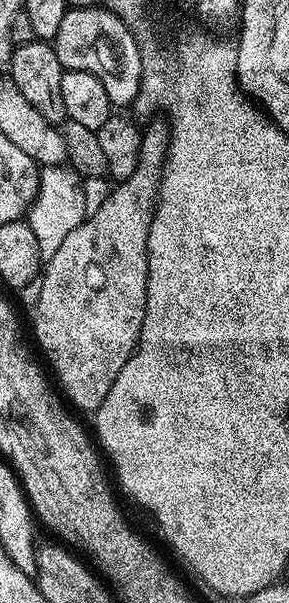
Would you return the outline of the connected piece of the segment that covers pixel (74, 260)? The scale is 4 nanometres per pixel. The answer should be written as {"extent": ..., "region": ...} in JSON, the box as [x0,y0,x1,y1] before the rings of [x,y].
{"extent":[32,121,170,412],"region":[[[167,121],[152,122],[147,127],[143,127],[140,135],[140,151],[138,152],[138,166],[134,168],[134,173],[126,180],[116,182],[113,190],[101,200],[95,203],[94,209],[85,217],[82,224],[78,224],[78,228],[74,228],[74,232],[70,232],[70,236],[66,236],[66,240],[56,242],[54,249],[51,251],[52,259],[47,259],[46,265],[42,270],[42,277],[39,279],[40,291],[38,292],[38,300],[34,304],[36,310],[32,314],[32,326],[36,329],[36,342],[40,345],[42,353],[48,357],[48,362],[52,365],[52,370],[56,373],[56,378],[60,381],[59,389],[64,389],[63,397],[69,403],[73,402],[80,410],[88,410],[95,412],[100,407],[102,400],[106,400],[106,392],[110,392],[110,384],[114,384],[114,380],[118,380],[118,372],[122,372],[122,368],[126,364],[126,360],[130,360],[130,356],[140,345],[140,333],[142,332],[142,324],[146,316],[146,280],[148,279],[148,237],[150,236],[150,224],[154,220],[154,212],[156,211],[156,201],[160,198],[160,177],[164,171],[164,157],[168,155],[168,131],[170,129]]]}

